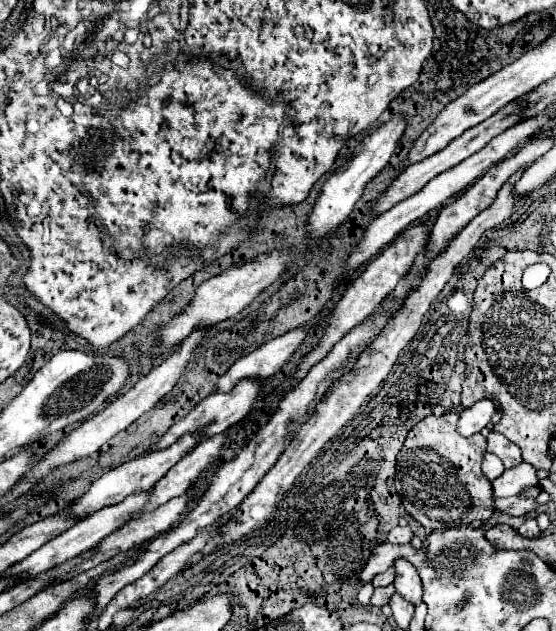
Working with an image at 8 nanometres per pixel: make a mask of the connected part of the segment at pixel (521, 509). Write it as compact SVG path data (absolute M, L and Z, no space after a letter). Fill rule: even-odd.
M515 495L515 497L507 497L507 499L495 499L495 509L509 513L509 515L517 515L523 517L531 511L537 509L537 499L535 497L525 497L525 495Z

